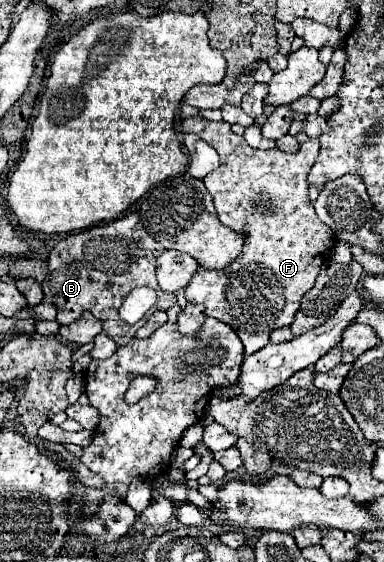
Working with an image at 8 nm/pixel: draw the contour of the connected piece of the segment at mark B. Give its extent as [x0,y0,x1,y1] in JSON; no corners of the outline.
[41,212,161,346]

